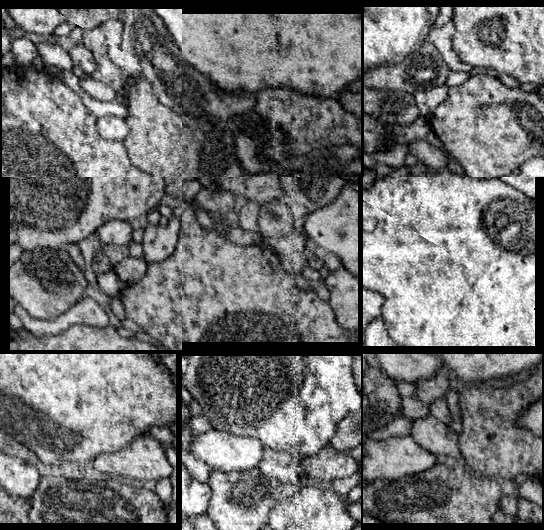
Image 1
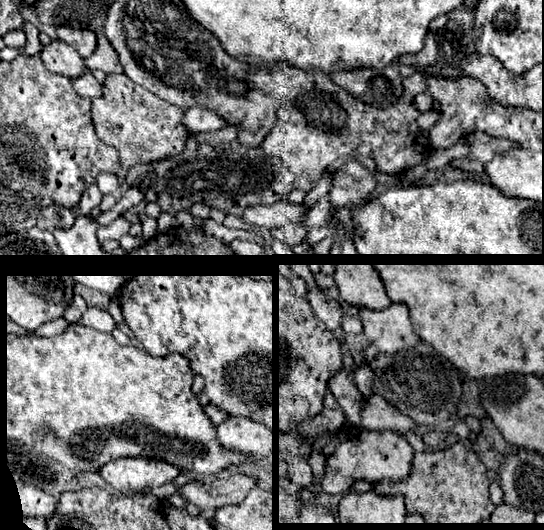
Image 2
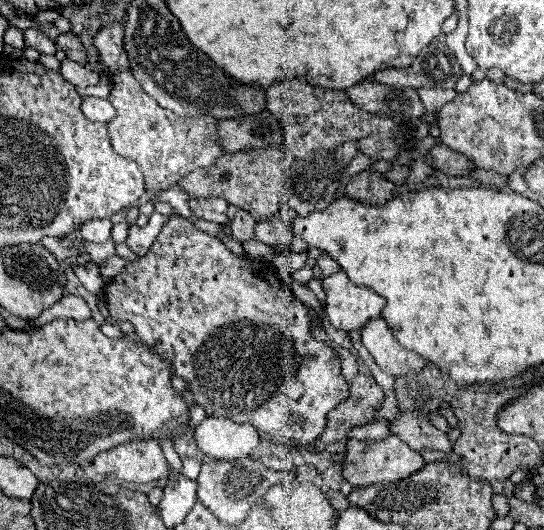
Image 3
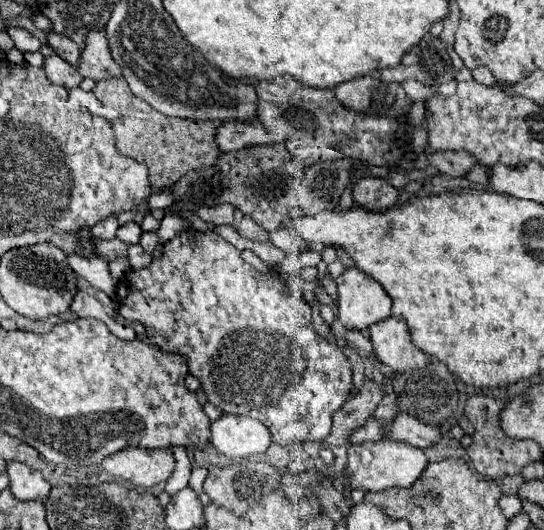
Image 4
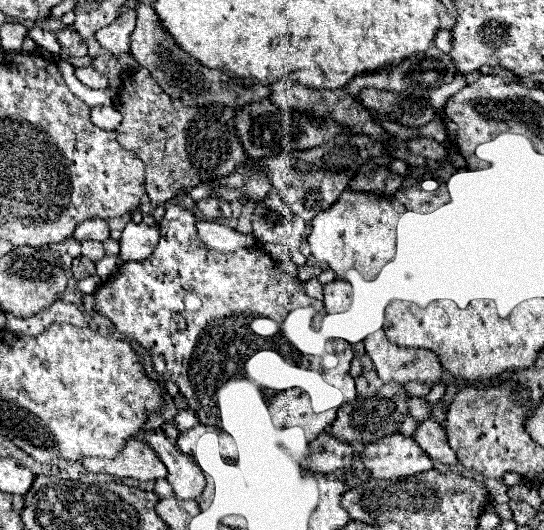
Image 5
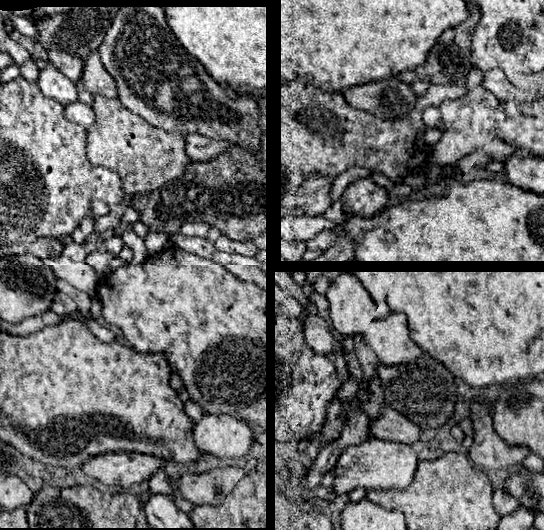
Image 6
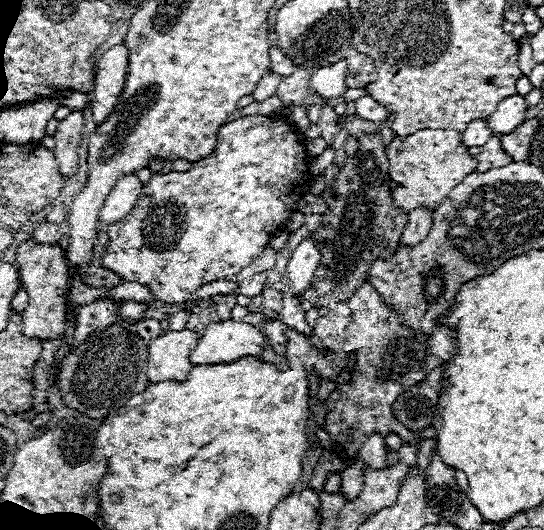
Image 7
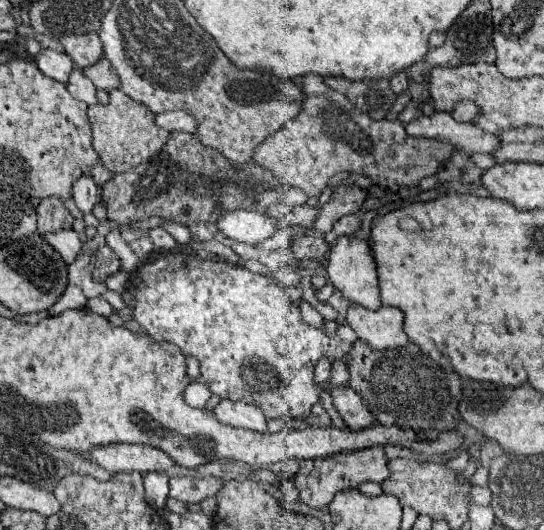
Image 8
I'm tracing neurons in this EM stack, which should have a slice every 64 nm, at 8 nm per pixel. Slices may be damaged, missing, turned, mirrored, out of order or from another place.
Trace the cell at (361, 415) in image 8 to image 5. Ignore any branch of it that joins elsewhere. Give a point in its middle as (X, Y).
(431, 436)

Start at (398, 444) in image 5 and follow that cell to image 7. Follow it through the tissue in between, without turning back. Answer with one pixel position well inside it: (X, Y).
(42, 267)

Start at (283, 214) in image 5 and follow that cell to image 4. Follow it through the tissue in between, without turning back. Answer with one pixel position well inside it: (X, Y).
(292, 245)

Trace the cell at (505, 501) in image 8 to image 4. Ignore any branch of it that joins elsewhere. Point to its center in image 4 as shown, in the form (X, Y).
(538, 492)

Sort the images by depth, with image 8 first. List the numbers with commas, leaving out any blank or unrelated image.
8, 7, 2, 6, 4, 3, 1, 5

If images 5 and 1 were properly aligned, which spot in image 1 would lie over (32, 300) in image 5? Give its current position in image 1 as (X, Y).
(51, 302)

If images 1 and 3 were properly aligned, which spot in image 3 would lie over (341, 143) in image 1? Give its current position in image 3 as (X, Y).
(353, 136)

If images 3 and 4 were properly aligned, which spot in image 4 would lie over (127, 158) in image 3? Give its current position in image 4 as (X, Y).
(137, 160)

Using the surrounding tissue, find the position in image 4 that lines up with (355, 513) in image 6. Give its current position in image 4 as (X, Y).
(359, 515)

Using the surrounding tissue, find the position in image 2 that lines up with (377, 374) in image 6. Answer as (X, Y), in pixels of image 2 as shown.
(377, 366)

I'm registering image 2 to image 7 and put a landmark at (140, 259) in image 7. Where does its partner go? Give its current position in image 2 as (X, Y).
(300, 377)

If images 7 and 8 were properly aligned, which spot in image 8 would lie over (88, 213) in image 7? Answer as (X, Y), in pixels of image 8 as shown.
(263, 447)

